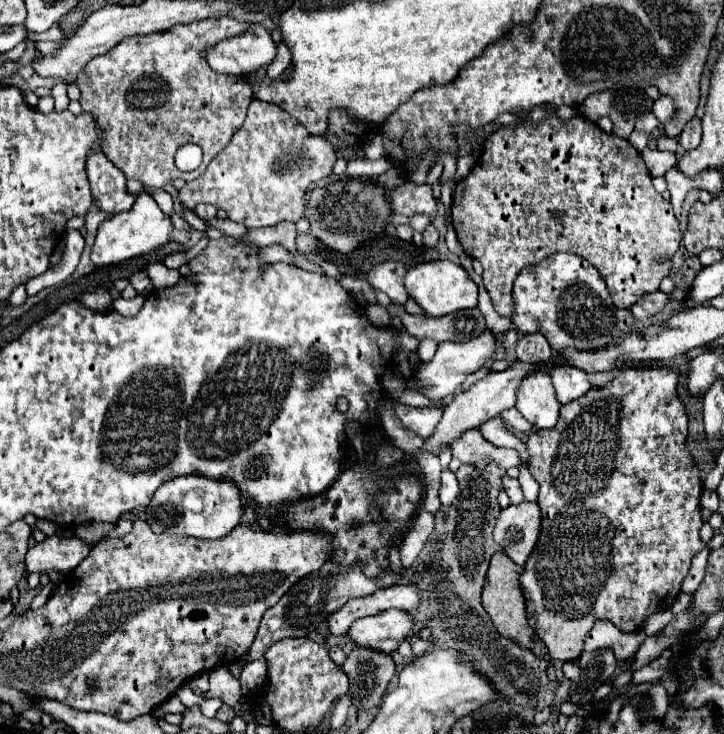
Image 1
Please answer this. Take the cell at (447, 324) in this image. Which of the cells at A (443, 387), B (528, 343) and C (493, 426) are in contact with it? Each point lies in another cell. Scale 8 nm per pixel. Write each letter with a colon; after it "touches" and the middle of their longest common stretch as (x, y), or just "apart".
A: touches (462, 342)
B: apart
C: apart

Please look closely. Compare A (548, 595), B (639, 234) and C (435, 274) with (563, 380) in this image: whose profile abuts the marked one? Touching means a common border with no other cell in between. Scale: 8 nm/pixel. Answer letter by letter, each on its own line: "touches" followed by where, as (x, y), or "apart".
A: touches (577, 398)
B: apart
C: apart

